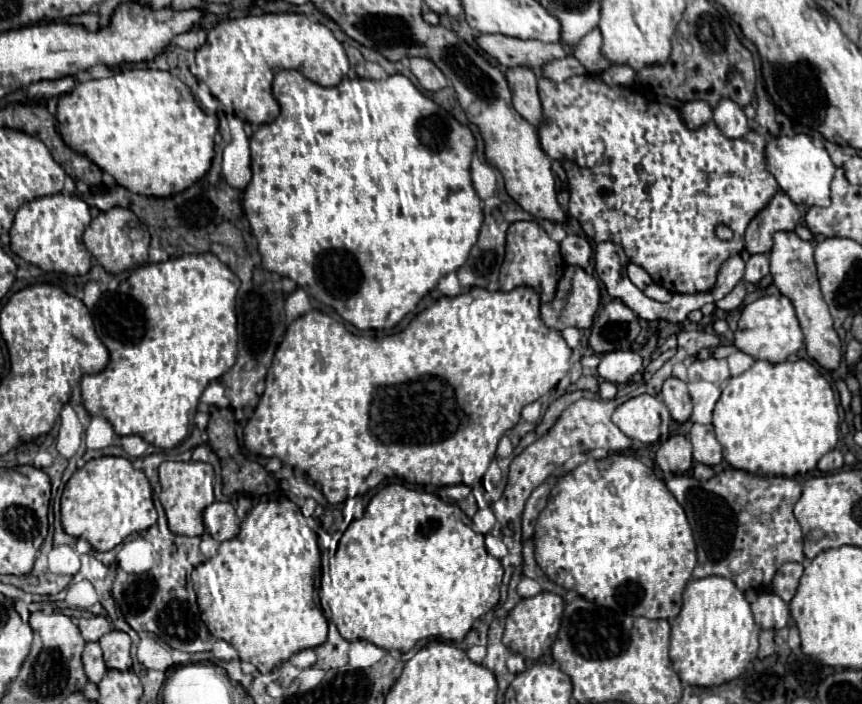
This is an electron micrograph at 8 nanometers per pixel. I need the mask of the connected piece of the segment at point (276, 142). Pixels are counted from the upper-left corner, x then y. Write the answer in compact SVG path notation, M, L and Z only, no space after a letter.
M279 71L273 77L273 97L277 99L281 113L273 123L261 125L251 137L251 171L253 179L243 191L243 211L251 223L253 235L263 257L263 269L275 271L281 277L293 279L317 301L333 307L345 321L357 329L391 329L407 313L411 313L421 297L435 289L437 281L451 271L457 271L469 257L471 247L477 243L477 235L483 223L481 199L471 185L471 157L475 149L473 133L453 119L445 109L435 105L423 95L407 77L391 75L385 81L349 79L345 77L339 87L321 87L305 79L299 71Z

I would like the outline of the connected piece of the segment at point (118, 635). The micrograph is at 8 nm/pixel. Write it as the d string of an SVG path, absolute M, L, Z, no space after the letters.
M109 631L99 639L99 645L103 649L103 659L107 669L117 669L117 671L127 671L131 667L131 637L123 631Z

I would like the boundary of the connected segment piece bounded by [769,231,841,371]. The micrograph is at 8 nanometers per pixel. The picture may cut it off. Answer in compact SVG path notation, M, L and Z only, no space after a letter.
M777 231L773 235L773 247L769 253L771 275L773 275L773 285L781 291L781 295L791 299L797 311L797 319L805 335L805 347L809 357L815 359L823 369L833 371L841 363L841 341L833 329L833 319L829 315L829 309L821 299L813 249L815 245L811 241L803 241L795 231Z

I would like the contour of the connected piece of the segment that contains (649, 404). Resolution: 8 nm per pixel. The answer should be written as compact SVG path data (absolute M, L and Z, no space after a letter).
M642 394L625 401L613 413L613 423L629 437L643 443L663 443L670 437L672 421L661 395Z

